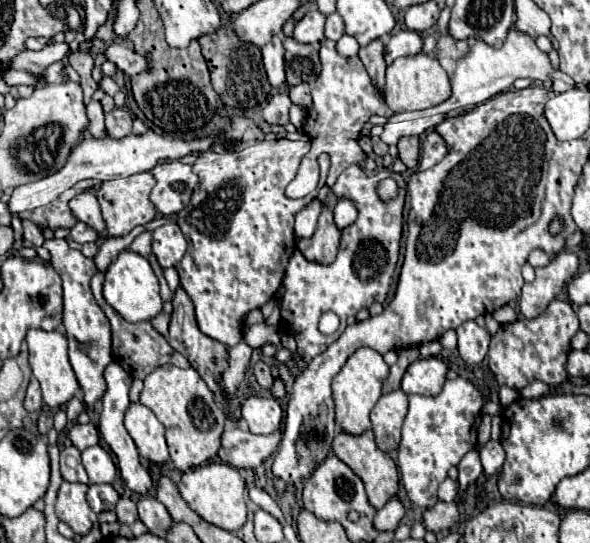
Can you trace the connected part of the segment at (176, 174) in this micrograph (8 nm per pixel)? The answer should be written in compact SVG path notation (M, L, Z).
M176 160L152 168L152 176L156 176L156 186L150 192L150 200L164 216L180 212L190 202L192 190L198 184L192 166Z

